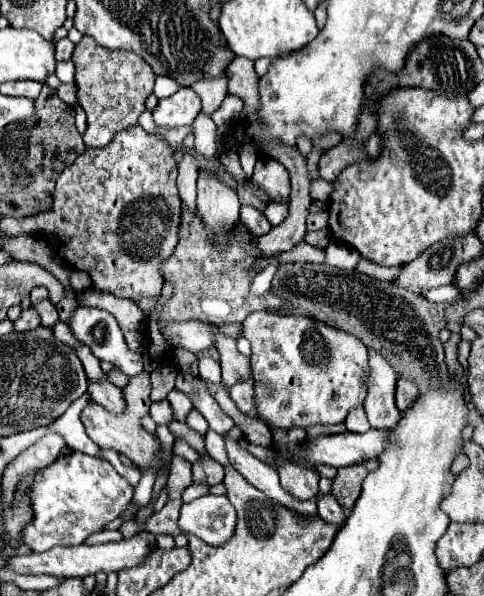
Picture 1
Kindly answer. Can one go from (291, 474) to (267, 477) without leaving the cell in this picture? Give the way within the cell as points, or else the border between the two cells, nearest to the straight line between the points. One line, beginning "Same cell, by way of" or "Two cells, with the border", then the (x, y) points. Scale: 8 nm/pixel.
Two cells, with the border (278, 470), (280, 485), (296, 499), (307, 501), (319, 495)

